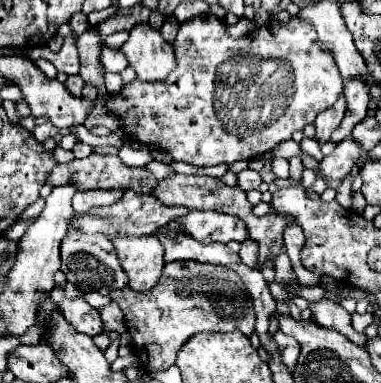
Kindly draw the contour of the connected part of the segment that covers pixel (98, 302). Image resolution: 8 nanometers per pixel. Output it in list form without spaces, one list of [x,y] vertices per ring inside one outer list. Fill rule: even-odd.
[[[97,292],[85,293],[84,298],[95,309],[99,309],[110,303],[111,298],[109,296],[103,296]]]

